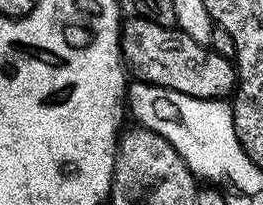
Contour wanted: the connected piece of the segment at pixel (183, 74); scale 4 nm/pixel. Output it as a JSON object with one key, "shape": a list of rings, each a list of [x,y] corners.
{"shape":[[[145,16],[127,17],[122,24],[122,61],[137,81],[184,92],[184,96],[196,96],[200,100],[229,99],[236,89],[235,63],[210,48],[192,40],[182,30],[161,26]]]}

